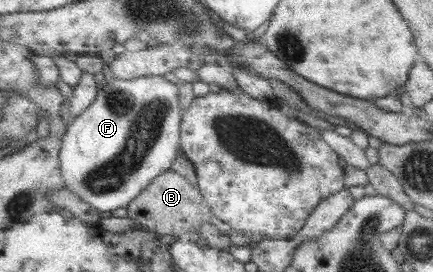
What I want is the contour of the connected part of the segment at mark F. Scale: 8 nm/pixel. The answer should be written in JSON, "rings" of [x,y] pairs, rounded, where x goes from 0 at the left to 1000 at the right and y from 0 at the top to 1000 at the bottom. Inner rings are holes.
{"rings":[[[370,279],[261,290],[240,301],[222,368],[155,463],[139,588],[150,684],[231,779],[293,761],[360,651],[395,618],[411,570],[413,471],[423,401],[413,371],[413,313]]]}

